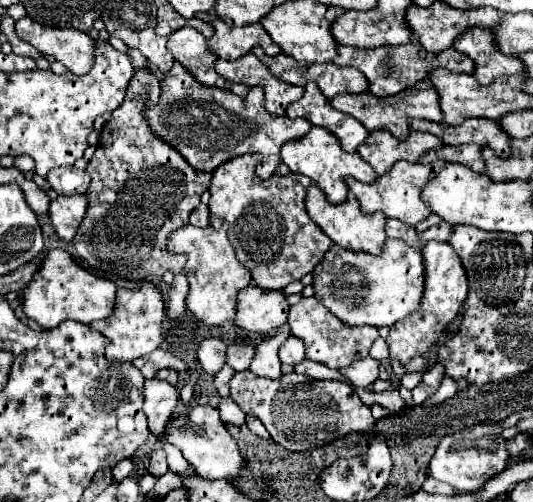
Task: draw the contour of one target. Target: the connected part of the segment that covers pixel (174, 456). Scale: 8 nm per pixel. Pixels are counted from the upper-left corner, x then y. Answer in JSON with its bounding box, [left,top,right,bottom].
[163,443,197,477]

